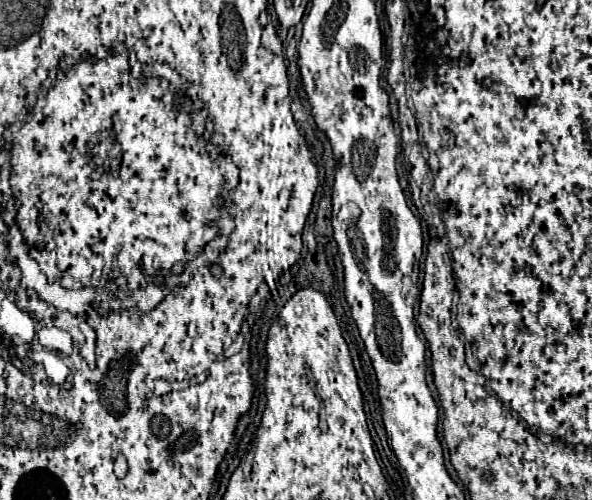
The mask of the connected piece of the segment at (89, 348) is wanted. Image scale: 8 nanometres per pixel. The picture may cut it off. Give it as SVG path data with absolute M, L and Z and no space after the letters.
M93 332L93 342L86 343L80 351L82 357L87 361L88 366L91 370L94 370L96 368L95 340L95 333Z

